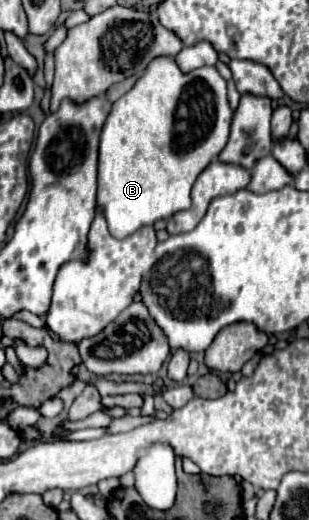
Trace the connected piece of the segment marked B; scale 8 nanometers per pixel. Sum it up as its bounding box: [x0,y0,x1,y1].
[98,58,232,238]

